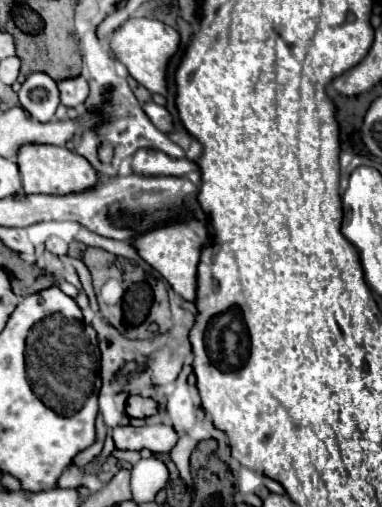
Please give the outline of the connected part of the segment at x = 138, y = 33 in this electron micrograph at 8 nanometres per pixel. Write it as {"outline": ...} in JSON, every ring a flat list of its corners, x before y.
{"outline":[[128,19,114,35,110,41,110,51,116,55,118,61,122,61,126,65,126,69,130,71,130,75,144,85,148,91,152,93,160,93,166,95,168,91,168,83,166,83,166,73,168,73,168,63,170,59,178,53,180,47,180,35,178,31,174,31,172,27,154,21,154,19]]}

